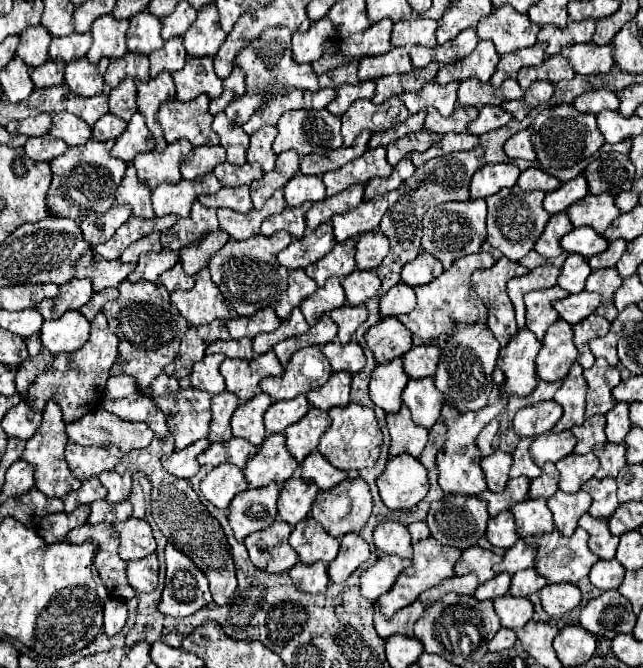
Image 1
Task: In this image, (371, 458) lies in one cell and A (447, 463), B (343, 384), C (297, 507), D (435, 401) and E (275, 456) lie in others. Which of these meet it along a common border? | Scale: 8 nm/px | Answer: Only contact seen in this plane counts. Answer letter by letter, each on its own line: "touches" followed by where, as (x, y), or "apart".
A: apart
B: touches (338, 405)
C: apart
D: apart
E: apart

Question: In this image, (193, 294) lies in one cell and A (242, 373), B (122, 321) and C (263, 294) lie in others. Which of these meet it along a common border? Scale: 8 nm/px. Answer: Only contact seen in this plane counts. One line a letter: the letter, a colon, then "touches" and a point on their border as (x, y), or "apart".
A: apart
B: touches (178, 310)
C: touches (221, 292)

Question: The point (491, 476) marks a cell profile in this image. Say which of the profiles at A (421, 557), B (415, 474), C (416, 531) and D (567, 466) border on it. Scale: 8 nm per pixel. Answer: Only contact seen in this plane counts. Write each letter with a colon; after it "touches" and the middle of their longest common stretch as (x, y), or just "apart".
A: apart
B: apart
C: apart
D: apart

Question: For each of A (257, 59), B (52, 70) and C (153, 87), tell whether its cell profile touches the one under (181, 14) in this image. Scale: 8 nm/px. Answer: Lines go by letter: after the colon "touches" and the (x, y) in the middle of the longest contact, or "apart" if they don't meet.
A: apart
B: apart
C: apart

